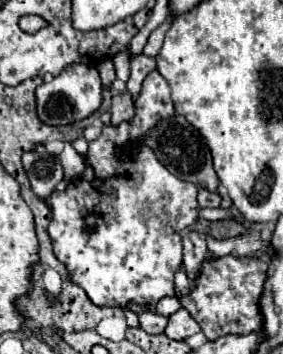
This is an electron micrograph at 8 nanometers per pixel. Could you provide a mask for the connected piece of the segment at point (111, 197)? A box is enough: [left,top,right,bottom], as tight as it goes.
[48,71,198,307]

